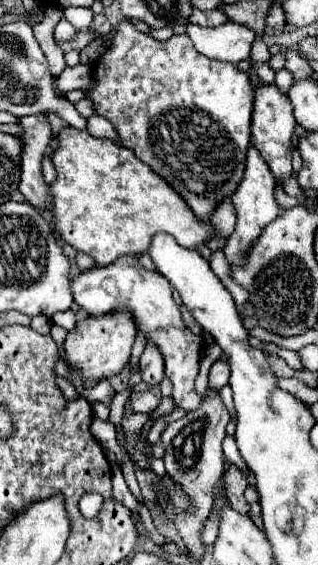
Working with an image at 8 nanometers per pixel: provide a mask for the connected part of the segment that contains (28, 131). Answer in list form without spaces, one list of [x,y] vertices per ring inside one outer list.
[[[45,114],[37,116],[23,116],[17,120],[23,128],[17,138],[21,140],[21,182],[19,190],[29,200],[29,204],[41,208],[41,200],[49,196],[49,186],[43,182],[41,176],[41,160],[47,152],[51,142],[51,126]]]

